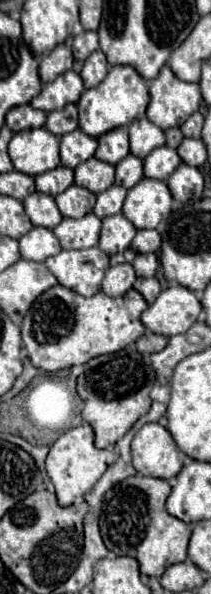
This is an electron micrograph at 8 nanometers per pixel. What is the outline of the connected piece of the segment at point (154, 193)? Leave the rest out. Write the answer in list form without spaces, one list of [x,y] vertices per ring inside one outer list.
[[[141,179],[127,191],[123,203],[123,215],[135,225],[135,229],[157,229],[171,213],[173,197],[159,179]]]

